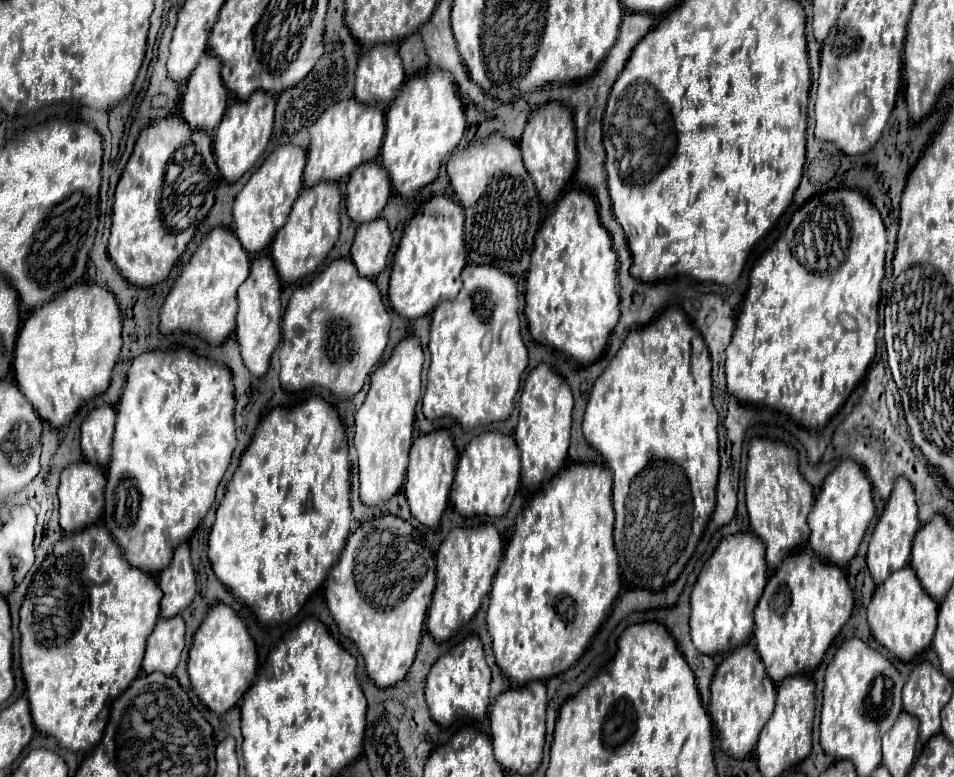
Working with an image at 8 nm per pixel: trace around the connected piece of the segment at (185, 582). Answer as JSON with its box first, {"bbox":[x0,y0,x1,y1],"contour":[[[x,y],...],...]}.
{"bbox":[158,542,196,618],"contour":[[[184,542],[176,548],[170,564],[158,574],[158,586],[164,592],[160,616],[172,618],[180,614],[196,594],[196,572],[190,560],[190,546]]]}

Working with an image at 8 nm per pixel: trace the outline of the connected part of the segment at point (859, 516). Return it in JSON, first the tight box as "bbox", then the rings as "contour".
{"bbox":[808,460,874,566],"contour":[[[842,460],[824,480],[822,492],[818,494],[812,512],[808,516],[810,526],[810,546],[812,550],[826,562],[836,566],[846,566],[856,554],[864,532],[874,518],[874,502],[872,502],[872,486],[866,480],[864,468],[854,460]]]}

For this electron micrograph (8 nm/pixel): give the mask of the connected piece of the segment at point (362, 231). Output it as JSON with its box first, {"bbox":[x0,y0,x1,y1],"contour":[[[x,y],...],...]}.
{"bbox":[352,218,392,278],"contour":[[[384,218],[374,220],[374,224],[362,224],[354,234],[352,262],[362,276],[374,278],[386,268],[390,246],[392,234]]]}

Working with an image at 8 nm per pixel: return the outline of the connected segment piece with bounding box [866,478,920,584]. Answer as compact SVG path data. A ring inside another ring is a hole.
M898 478L894 482L894 492L890 494L890 500L886 502L886 508L872 532L872 540L870 540L868 554L866 554L866 564L868 564L868 570L876 584L882 584L882 580L886 580L886 576L890 576L890 572L896 572L898 568L904 568L904 564L910 562L912 538L918 528L920 528L920 522L918 522L914 488L906 478Z

